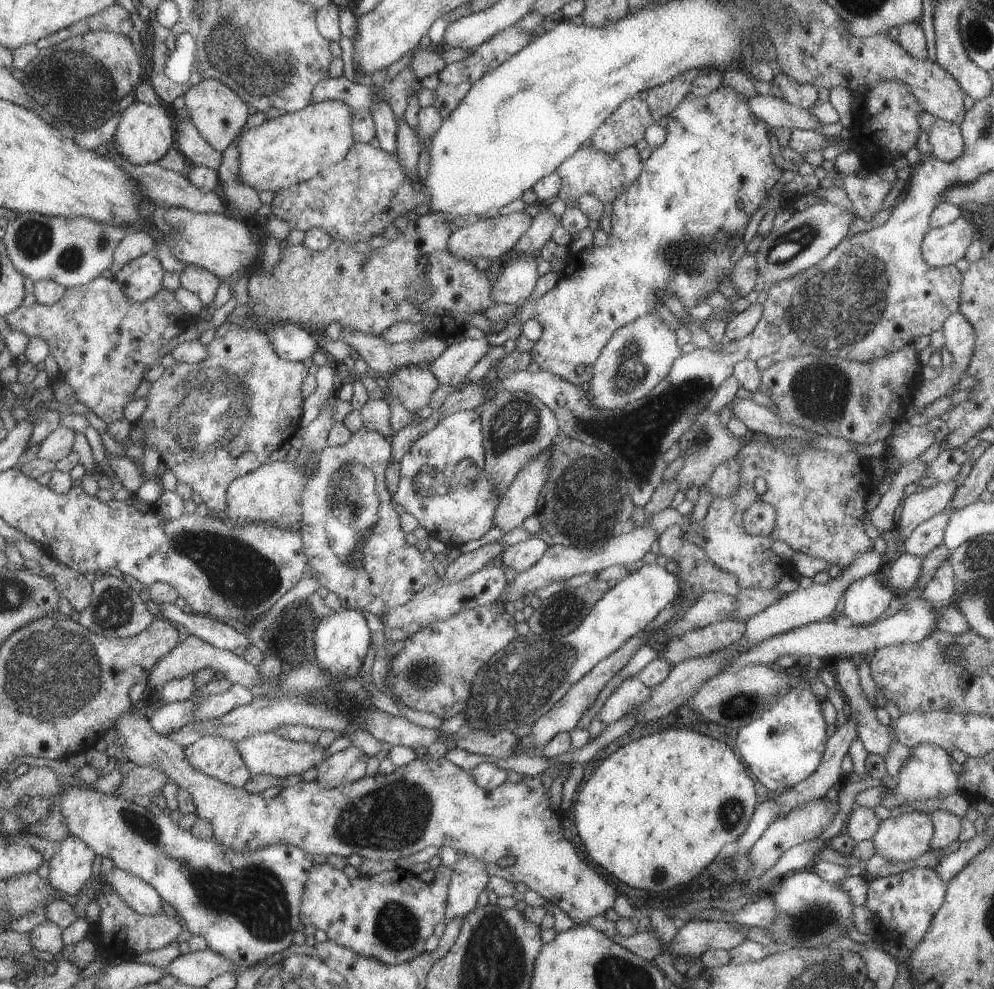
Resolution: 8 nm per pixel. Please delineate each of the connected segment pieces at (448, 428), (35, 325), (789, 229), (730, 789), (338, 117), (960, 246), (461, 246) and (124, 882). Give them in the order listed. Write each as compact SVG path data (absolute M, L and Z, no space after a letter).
M473 410L457 411L434 422L432 428L411 443L407 452L405 452L398 462L399 478L397 490L391 495L393 502L395 502L395 504L400 504L405 508L407 513L414 516L418 522L418 526L423 528L423 530L426 530L426 533L430 538L439 540L439 542L442 542L447 548L452 550L455 550L465 542L481 538L481 536L483 536L483 534L485 534L487 530L495 524L495 510L500 502L501 496L494 492L494 484L488 477L487 470L485 468L485 448L482 444L482 439L480 416L475 414Z
M103 276L86 285L67 289L64 297L52 306L39 302L21 305L7 315L7 320L11 330L26 332L30 338L43 337L50 344L52 356L60 364L61 376L71 380L79 402L89 407L108 426L125 420L123 410L131 400L135 400L135 392L141 386L145 372L151 370L153 364L159 364L163 346L189 324L189 316L181 310L173 291L167 287L164 286L153 298L138 303L123 292L119 281Z
M817 202L805 210L794 211L779 228L769 231L761 239L758 249L754 252L758 274L757 282L762 280L763 283L770 286L817 264L841 239L845 238L852 217L855 217L855 214L847 214L842 208L828 202Z
M669 728L628 742L628 744L621 746L618 750L609 754L607 758L599 763L599 766L594 771L587 782L583 782L579 786L577 798L575 798L576 802L573 804L573 816L577 836L581 838L581 842L585 846L585 852L587 852L587 856L591 858L592 862L605 868L619 882L641 890L659 892L659 890L665 890L669 886L691 881L693 876L697 876L717 856L717 852L721 850L723 844L733 842L735 838L743 834L743 831L750 824L749 818L753 818L751 814L754 814L756 807L753 780L747 774L747 770L741 764L741 760L733 754L733 750L727 748L724 742L717 742L716 739L711 740L711 738L707 738L707 736L695 733L689 729Z
M326 100L311 102L292 113L285 113L271 120L265 119L259 126L239 132L234 142L239 151L238 179L257 191L286 189L291 185L320 174L330 164L338 163L355 144L352 136L352 112L343 101Z
M961 214L955 220L926 232L921 242L922 256L932 267L954 265L956 260L963 258L971 240L973 228Z
M514 211L507 215L498 215L495 218L480 218L472 224L463 225L453 230L447 242L447 252L458 259L470 259L481 256L490 259L500 258L503 252L507 252L517 242L519 236L523 236L530 228L531 218L525 211Z
M114 865L110 871L101 873L99 877L104 884L110 883L115 887L133 910L142 915L163 913L163 898L159 891L140 876Z

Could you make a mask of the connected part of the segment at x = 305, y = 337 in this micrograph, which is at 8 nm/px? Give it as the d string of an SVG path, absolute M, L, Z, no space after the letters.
M293 324L277 326L265 334L270 338L275 352L286 361L302 363L319 351L316 340L309 332Z

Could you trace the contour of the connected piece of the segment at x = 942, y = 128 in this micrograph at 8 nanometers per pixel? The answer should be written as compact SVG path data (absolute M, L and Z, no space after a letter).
M935 119L927 136L933 157L950 163L962 156L965 140L959 125Z

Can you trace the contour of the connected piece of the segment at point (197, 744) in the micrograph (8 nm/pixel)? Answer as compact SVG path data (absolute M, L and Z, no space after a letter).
M207 735L183 748L183 752L191 766L199 772L232 787L242 788L251 774L232 742L223 737Z

